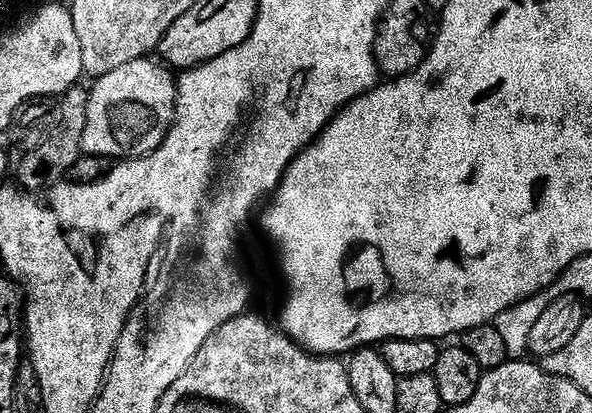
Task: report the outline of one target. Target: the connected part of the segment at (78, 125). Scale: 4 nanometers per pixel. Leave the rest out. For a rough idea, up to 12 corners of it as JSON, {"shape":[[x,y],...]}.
{"shape":[[89,89],[57,99],[46,141],[25,151],[17,185],[45,192],[82,153]]}

